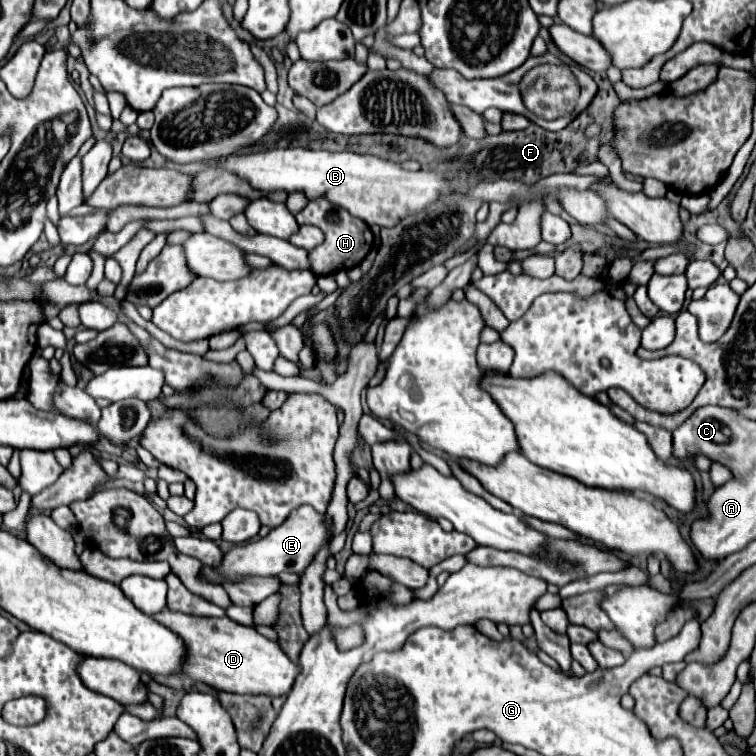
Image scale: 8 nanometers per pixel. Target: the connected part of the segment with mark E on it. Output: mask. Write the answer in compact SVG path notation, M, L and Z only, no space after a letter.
M308 506L296 508L296 512L292 512L292 518L270 530L266 538L246 542L242 546L232 546L214 568L202 566L202 578L212 584L224 586L226 582L240 582L248 576L278 576L282 572L300 574L304 572L304 568L308 568L308 560L312 560L316 548L320 548L324 540L328 540L328 528L324 528L324 514L318 514Z

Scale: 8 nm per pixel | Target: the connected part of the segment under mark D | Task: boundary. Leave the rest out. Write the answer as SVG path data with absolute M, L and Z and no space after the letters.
M168 608L154 618L184 638L190 654L186 658L184 672L196 682L204 682L216 690L276 698L286 696L300 674L298 662L290 660L278 642L272 642L254 628L242 626L230 618L200 620L198 616L180 616L176 612L168 612Z

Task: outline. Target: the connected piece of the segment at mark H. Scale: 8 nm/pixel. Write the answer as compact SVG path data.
M328 200L308 202L306 208L296 214L296 220L298 220L298 224L318 226L324 232L324 242L308 252L310 270L316 276L326 276L326 274L332 274L342 268L350 270L350 268L358 266L366 258L366 254L370 252L372 242L374 242L374 234L368 228L368 224L364 224L364 220L352 216L350 212L344 212L344 208L336 208L336 206L328 204Z

